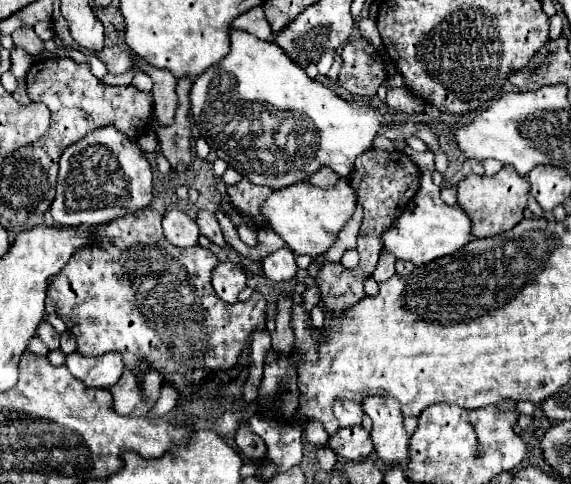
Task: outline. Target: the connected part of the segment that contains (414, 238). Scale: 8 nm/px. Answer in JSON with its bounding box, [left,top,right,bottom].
[382,172,474,266]

